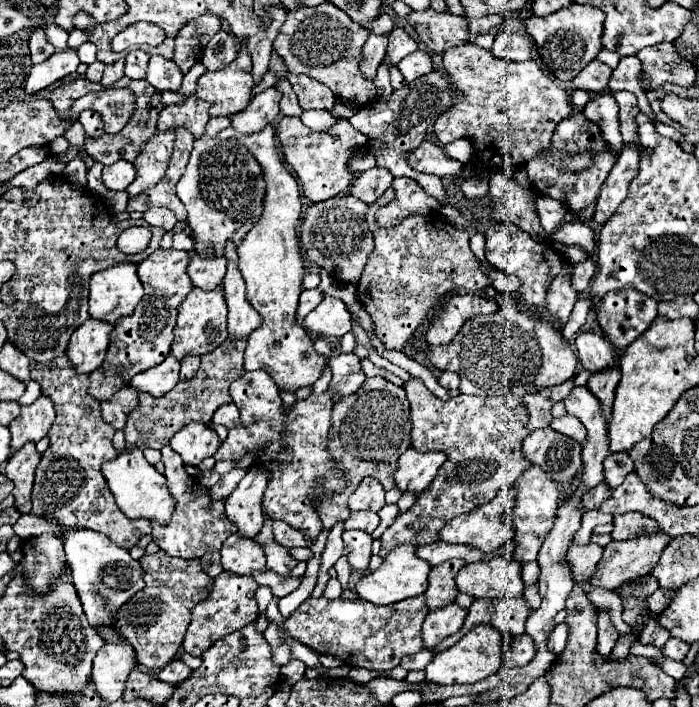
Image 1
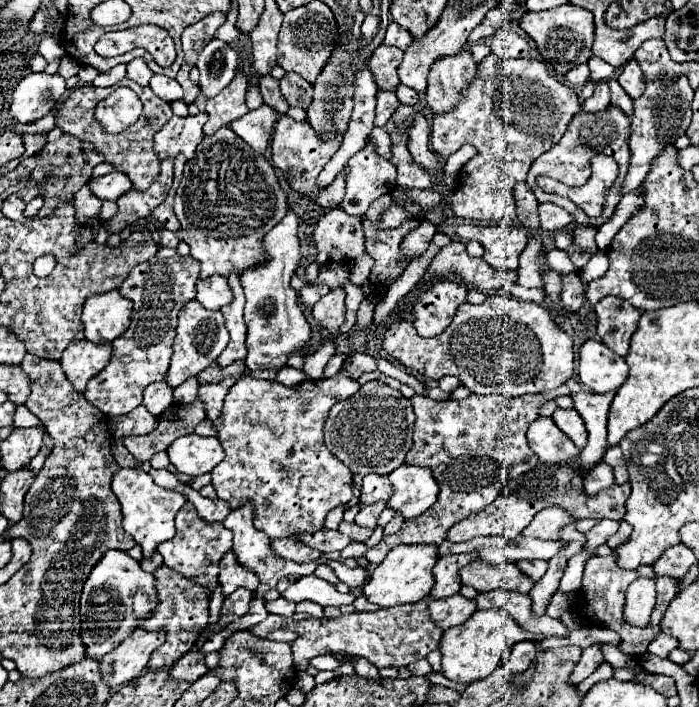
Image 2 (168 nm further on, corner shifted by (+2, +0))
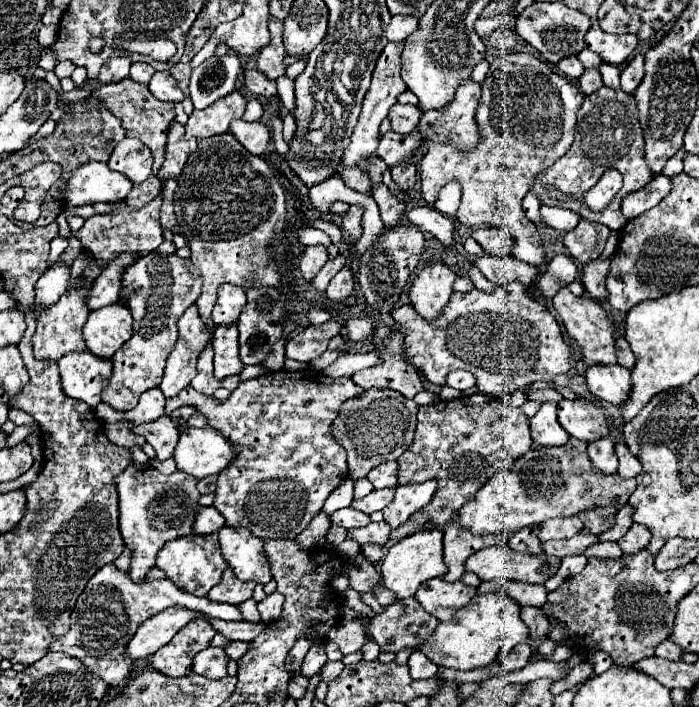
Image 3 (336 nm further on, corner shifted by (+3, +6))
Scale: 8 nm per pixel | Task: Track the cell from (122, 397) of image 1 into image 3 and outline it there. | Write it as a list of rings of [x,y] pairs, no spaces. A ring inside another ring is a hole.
[[[161,416],[153,422],[147,422],[147,424],[133,424],[131,422],[131,430],[137,432],[139,436],[145,436],[145,440],[155,448],[157,462],[163,462],[173,456],[175,444],[179,440],[179,430],[169,416]]]

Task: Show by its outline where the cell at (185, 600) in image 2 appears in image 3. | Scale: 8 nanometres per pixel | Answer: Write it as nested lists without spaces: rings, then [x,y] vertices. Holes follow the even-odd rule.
[[[205,616],[193,618],[173,636],[169,644],[151,656],[151,666],[167,676],[185,676],[191,670],[193,656],[201,648],[207,648],[213,636],[215,630]]]

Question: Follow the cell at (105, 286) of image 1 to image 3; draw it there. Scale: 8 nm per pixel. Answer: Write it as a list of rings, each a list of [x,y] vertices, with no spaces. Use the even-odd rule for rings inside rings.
[[[121,302],[89,312],[89,318],[83,326],[87,350],[95,356],[111,358],[113,352],[121,348],[121,344],[133,334],[131,324],[131,310]]]

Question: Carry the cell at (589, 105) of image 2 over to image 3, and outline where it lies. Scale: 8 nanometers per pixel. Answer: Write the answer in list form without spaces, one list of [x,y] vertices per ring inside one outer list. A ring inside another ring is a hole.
[[[585,70],[581,80],[579,80],[579,88],[583,94],[595,94],[599,88],[603,86],[603,80],[601,80],[601,74],[597,70]]]

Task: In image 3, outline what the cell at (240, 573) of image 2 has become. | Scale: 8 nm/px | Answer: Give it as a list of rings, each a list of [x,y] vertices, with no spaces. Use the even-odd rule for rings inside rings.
[[[227,568],[223,572],[223,578],[221,582],[207,594],[209,600],[213,602],[225,602],[225,604],[241,604],[243,600],[247,600],[251,594],[253,594],[253,588],[255,588],[255,582],[253,580],[239,580],[231,568]]]

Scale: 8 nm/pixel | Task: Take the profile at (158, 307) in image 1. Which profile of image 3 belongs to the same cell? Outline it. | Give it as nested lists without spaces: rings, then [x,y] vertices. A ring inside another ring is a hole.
[[[151,252],[123,272],[121,288],[127,292],[129,310],[133,314],[133,336],[113,354],[113,374],[101,398],[115,410],[125,412],[137,406],[145,390],[161,384],[165,360],[177,342],[177,318],[197,300],[201,276],[189,258]]]

